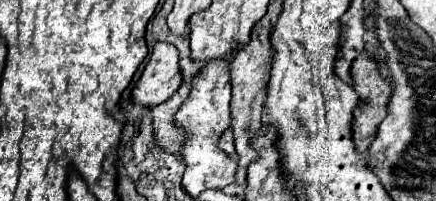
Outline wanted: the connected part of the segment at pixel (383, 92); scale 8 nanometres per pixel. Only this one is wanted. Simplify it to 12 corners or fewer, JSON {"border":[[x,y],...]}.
{"border":[[368,53],[352,63],[360,95],[352,141],[364,153],[386,115],[392,85]]}

